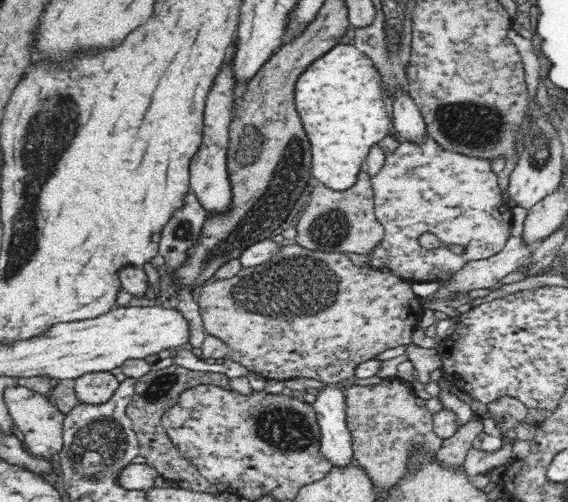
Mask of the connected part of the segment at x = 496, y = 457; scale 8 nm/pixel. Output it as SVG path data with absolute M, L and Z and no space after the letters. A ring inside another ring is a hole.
M503 442L503 446L498 451L480 451L475 447L470 448L462 466L472 479L478 473L488 474L492 469L504 467L513 458L510 444Z

